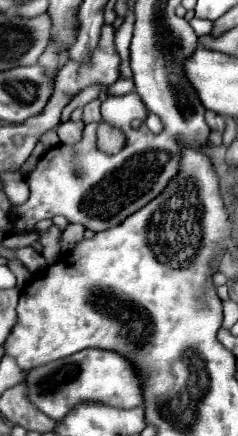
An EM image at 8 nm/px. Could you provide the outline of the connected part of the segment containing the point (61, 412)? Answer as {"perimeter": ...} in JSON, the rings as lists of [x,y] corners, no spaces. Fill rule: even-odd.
{"perimeter":[[[88,348],[84,352],[76,352],[68,358],[32,368],[24,376],[24,384],[28,388],[30,402],[54,420],[62,420],[70,410],[74,410],[82,402],[100,402],[116,408],[136,408],[142,404],[140,400],[140,378],[128,366],[118,352]]]}

